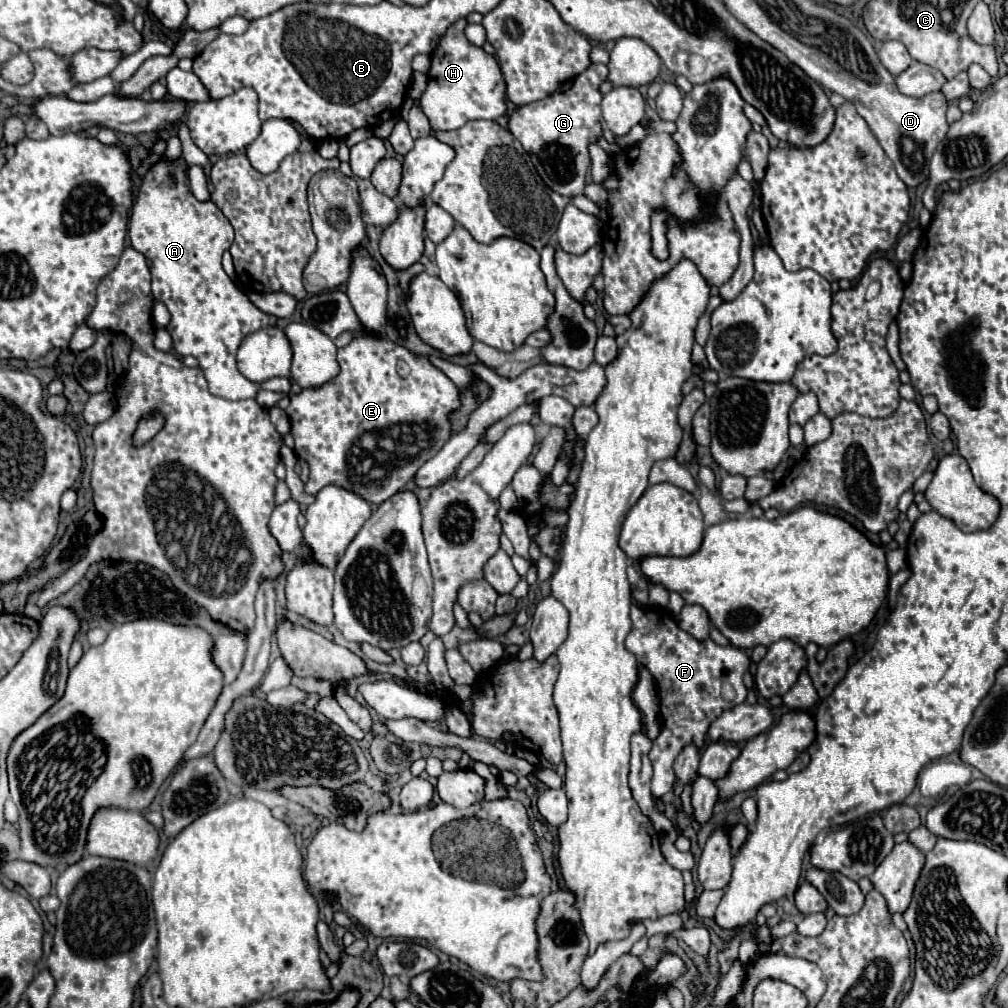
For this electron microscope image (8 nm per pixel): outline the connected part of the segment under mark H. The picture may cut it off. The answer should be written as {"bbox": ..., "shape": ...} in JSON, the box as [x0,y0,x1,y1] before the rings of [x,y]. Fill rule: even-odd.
{"bbox":[421,19,507,131],"shape":[[[461,19],[441,39],[437,51],[431,55],[429,85],[421,95],[421,109],[425,111],[433,131],[449,131],[463,127],[471,119],[497,119],[507,113],[505,81],[499,63],[481,47],[467,41],[463,35],[467,21]]]}

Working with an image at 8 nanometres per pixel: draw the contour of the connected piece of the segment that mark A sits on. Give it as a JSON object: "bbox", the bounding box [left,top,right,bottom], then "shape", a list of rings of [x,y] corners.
{"bbox":[129,159,291,401],"shape":[[[161,159],[143,177],[143,185],[139,189],[139,195],[137,195],[137,201],[133,205],[133,213],[129,219],[129,237],[131,237],[131,245],[149,259],[155,299],[163,301],[171,313],[171,321],[167,325],[167,331],[173,337],[175,351],[183,357],[185,355],[197,357],[199,367],[203,369],[205,379],[209,383],[209,391],[213,395],[229,399],[229,401],[239,401],[239,399],[255,397],[259,389],[277,391],[277,393],[285,393],[285,395],[291,391],[289,377],[277,377],[273,381],[265,381],[265,383],[255,385],[237,371],[235,353],[237,353],[241,339],[257,329],[275,325],[277,319],[273,315],[267,315],[261,309],[257,309],[249,301],[249,297],[243,291],[239,291],[235,287],[235,283],[227,277],[227,273],[223,271],[221,255],[233,243],[233,227],[213,201],[201,203],[193,197],[189,181],[187,181],[187,165],[183,159],[177,159],[177,161],[163,161]]]}

